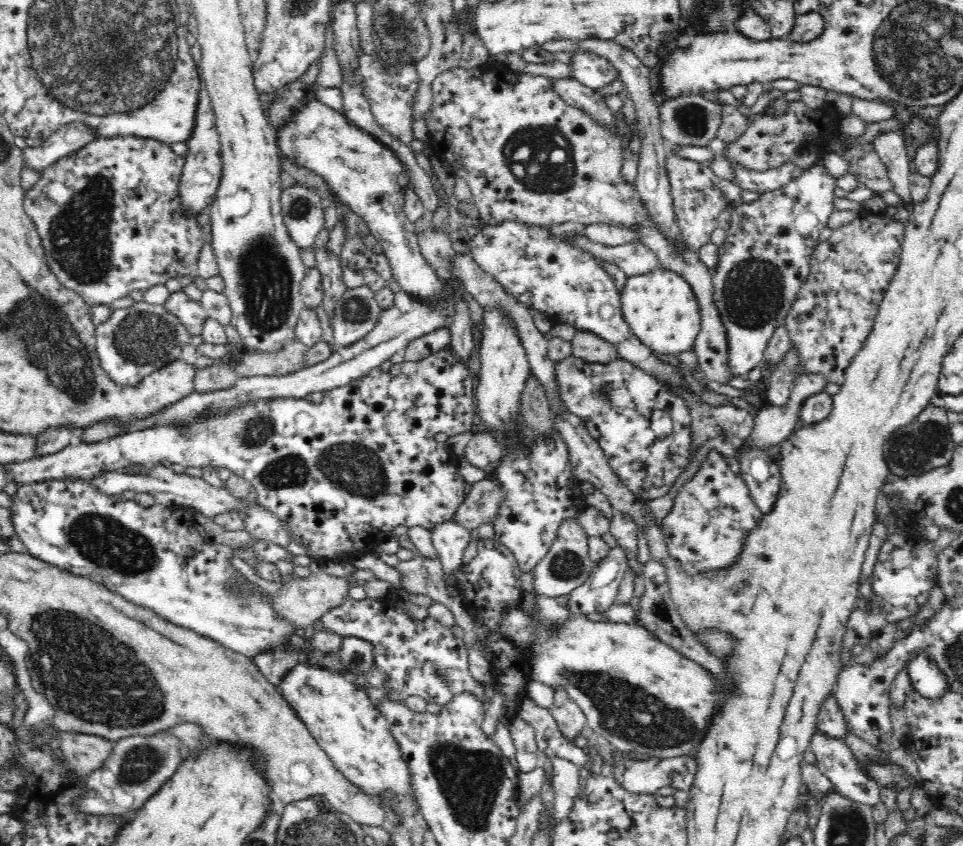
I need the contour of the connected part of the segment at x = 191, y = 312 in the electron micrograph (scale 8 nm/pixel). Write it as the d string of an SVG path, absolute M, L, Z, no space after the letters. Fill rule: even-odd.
M173 292L164 303L172 313L182 319L182 323L190 331L192 336L200 336L204 330L204 324L208 320L208 312L200 301L194 301L182 292Z

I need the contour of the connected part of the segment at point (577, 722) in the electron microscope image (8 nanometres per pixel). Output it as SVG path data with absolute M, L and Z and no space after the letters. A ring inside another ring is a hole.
M563 688L554 690L554 704L549 710L570 742L576 735L580 735L581 730L587 724L586 713L568 698Z

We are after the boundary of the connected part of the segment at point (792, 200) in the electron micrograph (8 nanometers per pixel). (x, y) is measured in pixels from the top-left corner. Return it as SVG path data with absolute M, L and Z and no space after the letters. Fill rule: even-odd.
M816 162L783 187L762 193L750 204L740 204L729 209L731 222L725 230L726 240L720 246L720 266L712 272L712 281L714 303L720 311L728 335L730 367L734 375L742 377L759 366L776 328L785 326L786 316L797 297L798 289L811 273L811 257L819 242L820 230L826 228L830 215L835 211L835 188L836 180Z

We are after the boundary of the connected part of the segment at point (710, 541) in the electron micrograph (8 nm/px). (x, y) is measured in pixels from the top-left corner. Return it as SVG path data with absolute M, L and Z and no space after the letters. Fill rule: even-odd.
M712 449L694 477L678 488L673 506L660 526L670 554L688 573L698 573L729 565L738 556L748 532L756 528L763 515L743 478L739 474L735 476L721 453Z

